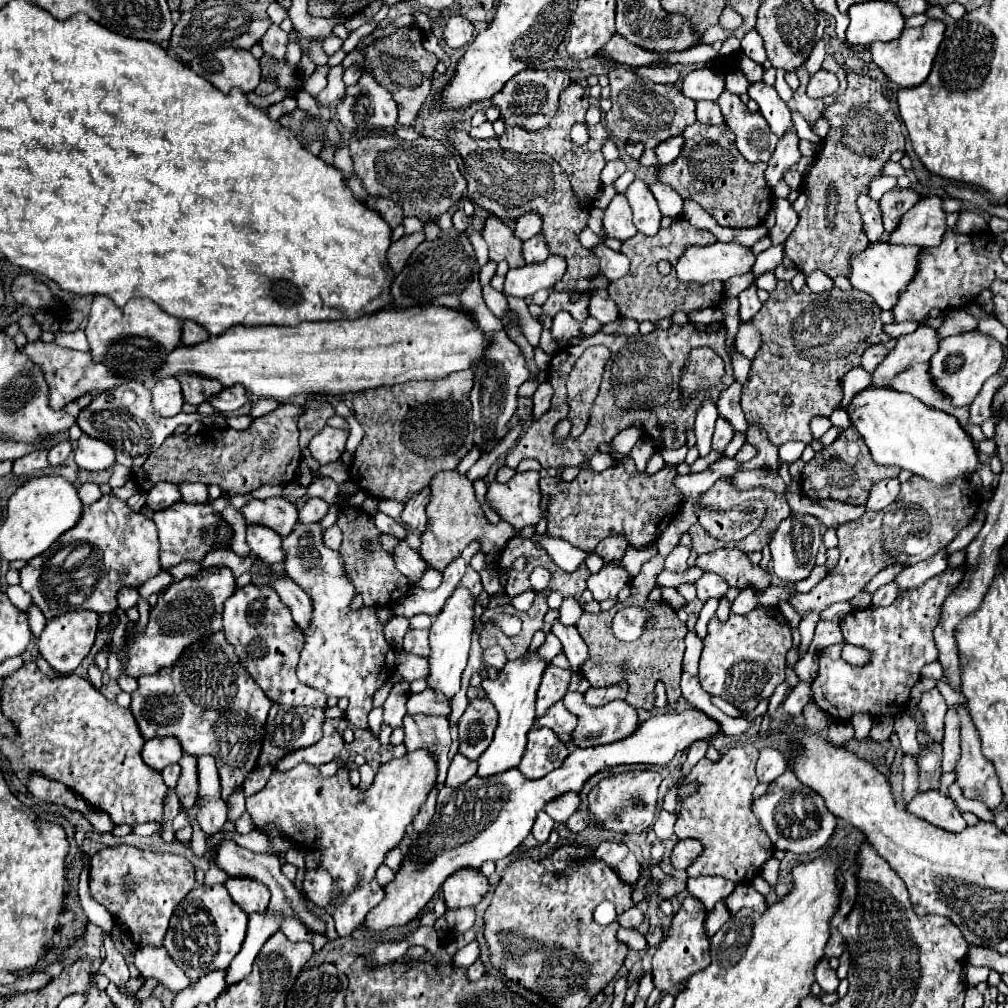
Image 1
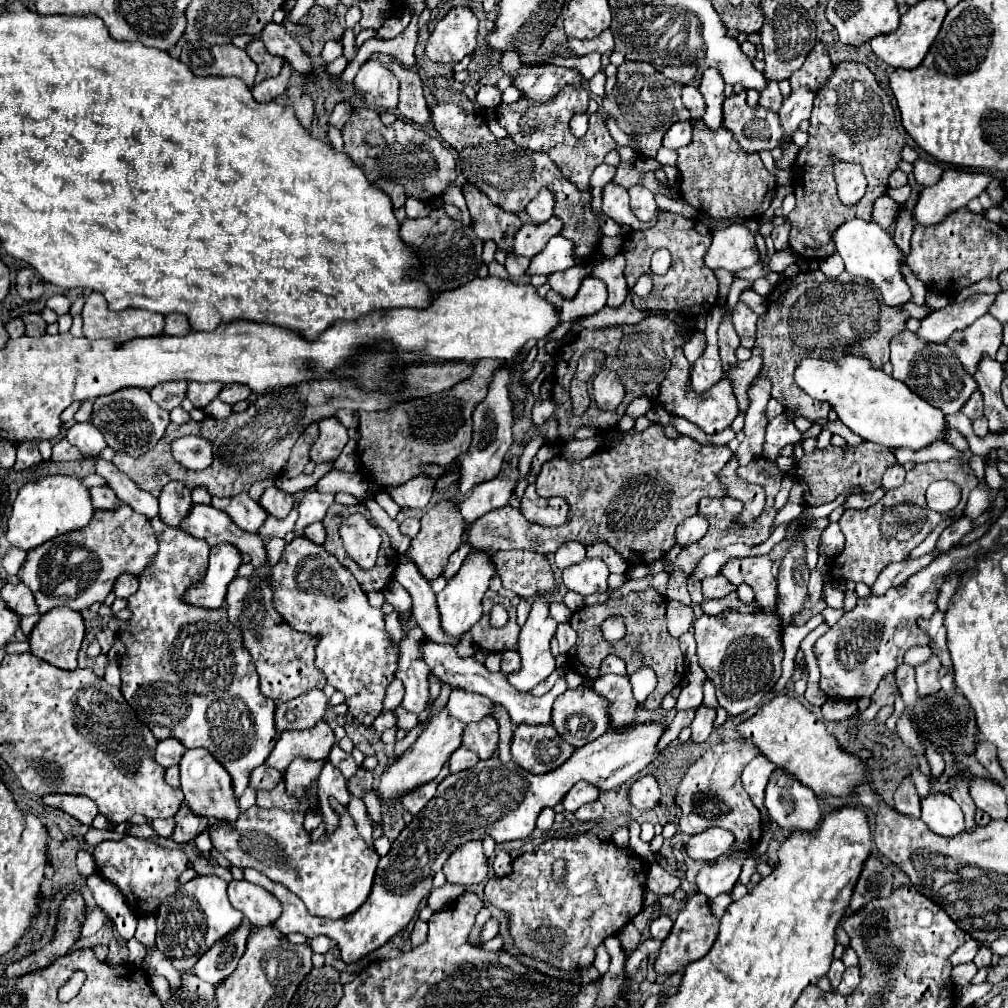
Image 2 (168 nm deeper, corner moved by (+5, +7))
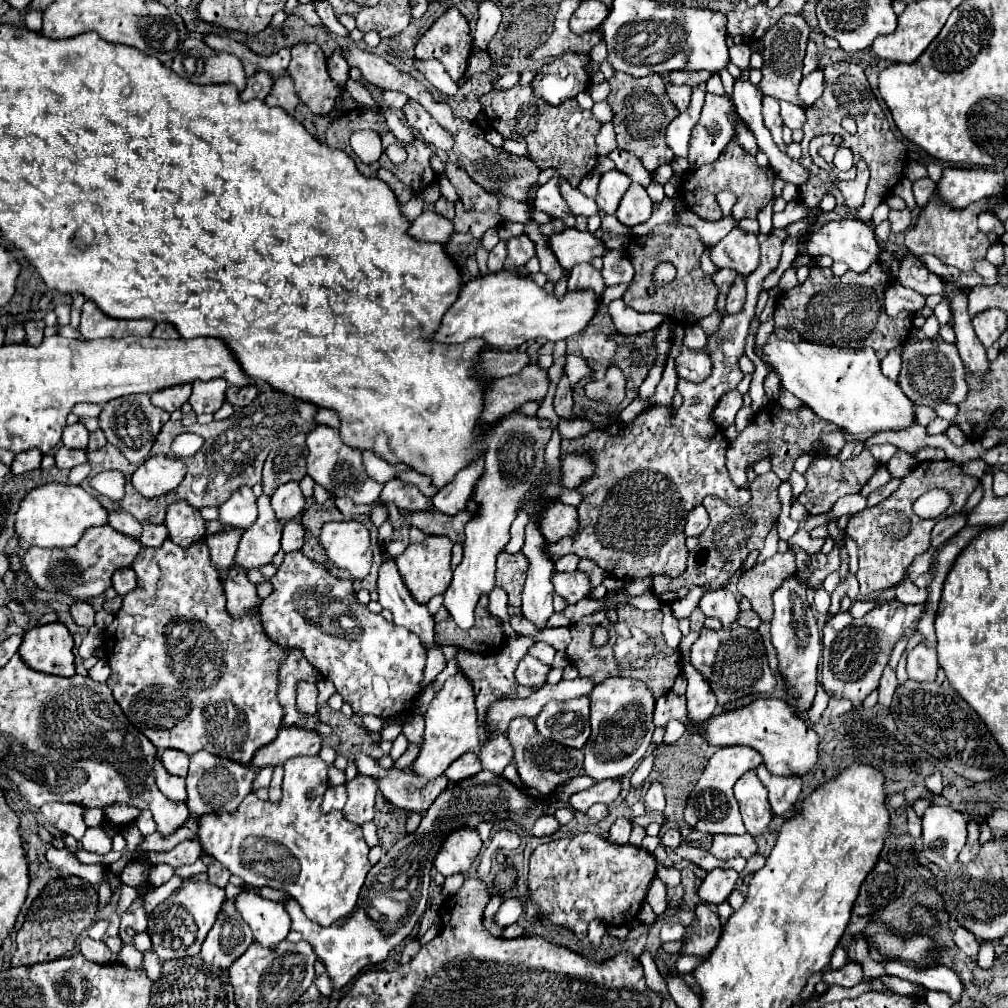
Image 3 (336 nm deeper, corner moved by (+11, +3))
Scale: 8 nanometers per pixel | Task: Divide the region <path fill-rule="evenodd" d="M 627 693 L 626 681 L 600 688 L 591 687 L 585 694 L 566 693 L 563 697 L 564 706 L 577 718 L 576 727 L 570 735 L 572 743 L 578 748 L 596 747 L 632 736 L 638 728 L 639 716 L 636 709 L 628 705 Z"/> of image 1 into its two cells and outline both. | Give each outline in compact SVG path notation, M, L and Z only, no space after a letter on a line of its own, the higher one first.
M622 681L621 683L616 683L616 685L613 684L600 688L591 687L584 694L584 700L588 705L598 707L615 700L626 700L627 693L626 681Z
M569 692L563 697L563 702L568 712L577 718L577 724L570 739L578 748L596 747L620 741L623 737L632 736L632 733L638 728L639 716L636 709L628 705L626 700L615 700L606 705L594 707L586 703L584 694Z

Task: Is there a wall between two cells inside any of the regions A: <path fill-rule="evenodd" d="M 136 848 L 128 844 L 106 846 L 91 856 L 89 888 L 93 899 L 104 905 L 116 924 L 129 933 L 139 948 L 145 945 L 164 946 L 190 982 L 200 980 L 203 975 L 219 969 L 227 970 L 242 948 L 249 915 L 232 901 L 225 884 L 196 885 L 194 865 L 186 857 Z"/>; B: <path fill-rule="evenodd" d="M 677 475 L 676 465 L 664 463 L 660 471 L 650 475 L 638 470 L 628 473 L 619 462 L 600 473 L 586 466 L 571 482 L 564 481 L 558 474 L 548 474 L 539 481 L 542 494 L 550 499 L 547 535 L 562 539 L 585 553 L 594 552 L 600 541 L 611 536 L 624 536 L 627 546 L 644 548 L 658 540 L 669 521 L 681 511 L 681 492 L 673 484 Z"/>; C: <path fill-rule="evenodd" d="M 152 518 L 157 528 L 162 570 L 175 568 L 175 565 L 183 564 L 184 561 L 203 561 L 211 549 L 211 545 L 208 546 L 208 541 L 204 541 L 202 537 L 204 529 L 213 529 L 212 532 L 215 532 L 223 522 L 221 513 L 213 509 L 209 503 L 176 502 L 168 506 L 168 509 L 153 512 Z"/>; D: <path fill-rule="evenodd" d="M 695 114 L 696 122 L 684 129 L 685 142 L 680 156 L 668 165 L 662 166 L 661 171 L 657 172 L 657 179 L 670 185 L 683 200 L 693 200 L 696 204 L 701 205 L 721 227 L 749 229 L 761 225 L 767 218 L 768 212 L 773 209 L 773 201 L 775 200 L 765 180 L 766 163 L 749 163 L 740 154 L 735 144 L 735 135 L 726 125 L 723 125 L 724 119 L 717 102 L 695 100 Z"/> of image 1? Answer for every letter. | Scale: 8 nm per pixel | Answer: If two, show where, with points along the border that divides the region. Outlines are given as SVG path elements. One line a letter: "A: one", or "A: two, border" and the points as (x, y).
A: two, border (196, 885), (173, 909), (162, 939), (163, 945)
B: one
C: one
D: two, border (696, 120), (704, 124), (722, 125)

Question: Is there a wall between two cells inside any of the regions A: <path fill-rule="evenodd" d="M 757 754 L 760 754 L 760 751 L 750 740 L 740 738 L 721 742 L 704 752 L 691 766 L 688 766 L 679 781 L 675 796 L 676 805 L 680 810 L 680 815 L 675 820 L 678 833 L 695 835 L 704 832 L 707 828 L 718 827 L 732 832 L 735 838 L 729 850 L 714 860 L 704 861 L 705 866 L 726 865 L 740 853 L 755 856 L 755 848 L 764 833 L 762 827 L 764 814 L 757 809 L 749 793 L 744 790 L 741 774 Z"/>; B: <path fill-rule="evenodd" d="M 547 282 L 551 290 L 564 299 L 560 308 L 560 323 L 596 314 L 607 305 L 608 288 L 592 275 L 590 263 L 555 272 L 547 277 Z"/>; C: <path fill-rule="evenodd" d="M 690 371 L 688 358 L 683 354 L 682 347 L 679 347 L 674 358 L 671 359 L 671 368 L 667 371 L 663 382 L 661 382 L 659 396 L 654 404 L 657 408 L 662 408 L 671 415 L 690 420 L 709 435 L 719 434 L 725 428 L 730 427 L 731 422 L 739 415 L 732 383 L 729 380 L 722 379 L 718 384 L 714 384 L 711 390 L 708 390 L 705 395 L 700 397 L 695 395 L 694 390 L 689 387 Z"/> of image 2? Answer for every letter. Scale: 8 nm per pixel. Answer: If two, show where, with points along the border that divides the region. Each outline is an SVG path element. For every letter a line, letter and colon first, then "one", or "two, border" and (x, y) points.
A: one
B: two, border (591, 275), (589, 274), (582, 281), (573, 298), (564, 299)
C: one

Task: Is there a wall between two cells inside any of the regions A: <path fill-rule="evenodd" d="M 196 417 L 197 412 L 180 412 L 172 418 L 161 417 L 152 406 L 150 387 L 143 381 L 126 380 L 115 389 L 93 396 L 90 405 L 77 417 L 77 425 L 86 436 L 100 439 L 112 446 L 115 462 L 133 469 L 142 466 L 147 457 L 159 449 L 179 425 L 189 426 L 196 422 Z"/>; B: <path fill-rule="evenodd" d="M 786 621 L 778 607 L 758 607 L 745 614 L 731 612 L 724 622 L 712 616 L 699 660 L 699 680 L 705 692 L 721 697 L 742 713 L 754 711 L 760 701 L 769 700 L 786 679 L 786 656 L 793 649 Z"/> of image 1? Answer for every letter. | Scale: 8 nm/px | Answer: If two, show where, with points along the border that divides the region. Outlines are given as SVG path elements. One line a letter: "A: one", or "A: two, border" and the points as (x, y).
A: one
B: one

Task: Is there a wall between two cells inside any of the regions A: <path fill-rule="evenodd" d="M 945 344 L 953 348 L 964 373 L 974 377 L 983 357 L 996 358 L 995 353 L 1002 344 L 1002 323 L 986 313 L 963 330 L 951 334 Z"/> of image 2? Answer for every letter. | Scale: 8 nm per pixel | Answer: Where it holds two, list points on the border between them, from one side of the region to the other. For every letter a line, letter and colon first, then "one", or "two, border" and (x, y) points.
A: one

